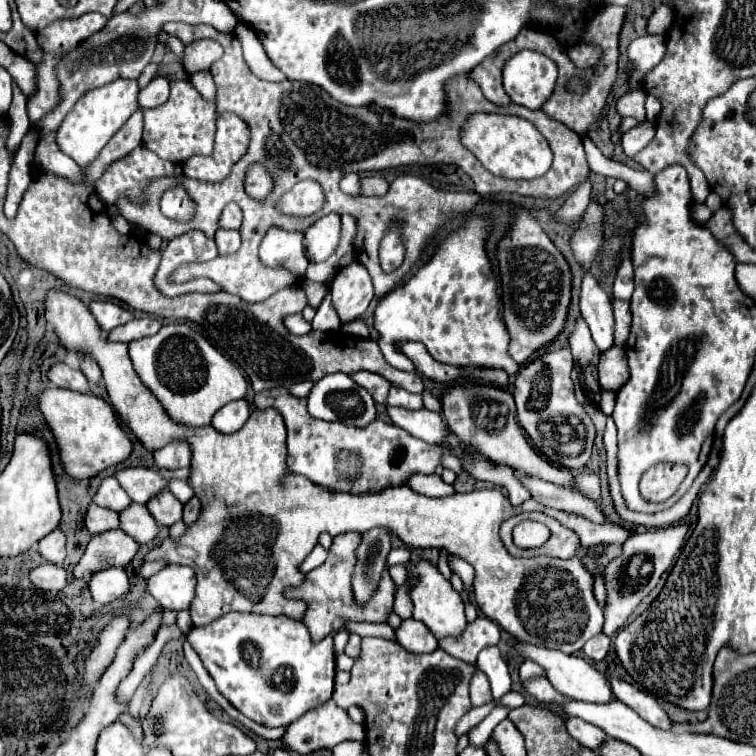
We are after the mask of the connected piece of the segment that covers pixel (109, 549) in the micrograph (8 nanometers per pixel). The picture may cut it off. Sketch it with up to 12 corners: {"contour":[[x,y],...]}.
{"contour":[[114,528],[92,536],[74,579],[94,570],[124,568],[136,540]]}

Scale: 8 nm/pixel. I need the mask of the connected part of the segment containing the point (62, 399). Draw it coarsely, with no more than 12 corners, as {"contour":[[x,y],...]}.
{"contour":[[46,388],[38,408],[72,478],[122,464],[132,442],[108,402]]}

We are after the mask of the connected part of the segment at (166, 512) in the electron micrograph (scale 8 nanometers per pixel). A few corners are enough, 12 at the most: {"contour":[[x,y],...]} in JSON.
{"contour":[[168,488],[146,506],[154,520],[172,526],[182,518],[182,504]]}

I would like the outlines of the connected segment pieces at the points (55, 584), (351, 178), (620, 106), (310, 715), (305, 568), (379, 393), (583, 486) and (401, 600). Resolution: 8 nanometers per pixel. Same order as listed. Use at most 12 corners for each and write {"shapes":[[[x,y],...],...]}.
{"shapes":[[[54,564],[32,568],[28,578],[38,590],[62,590],[66,568]],[[355,173],[347,174],[339,186],[344,193],[352,193],[361,187],[360,178]],[[640,88],[628,92],[616,102],[620,116],[646,118],[646,92]],[[334,700],[288,726],[298,754],[364,740],[364,726]],[[317,544],[301,564],[310,572],[325,562],[328,552]],[[354,372],[358,386],[372,394],[374,402],[386,406],[392,384],[372,372]],[[580,472],[576,490],[600,500],[601,484],[596,474]],[[408,584],[396,590],[394,612],[400,618],[412,616]]]}

